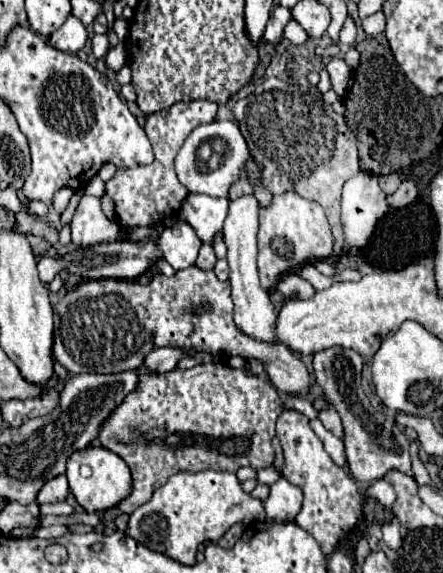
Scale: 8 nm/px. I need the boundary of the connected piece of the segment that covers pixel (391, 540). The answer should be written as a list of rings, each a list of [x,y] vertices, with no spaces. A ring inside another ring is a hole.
[[[396,517],[382,525],[382,533],[384,533],[384,543],[386,543],[392,551],[398,551],[398,549],[402,547],[404,533],[402,533],[402,527],[400,527],[400,523],[396,521]]]

